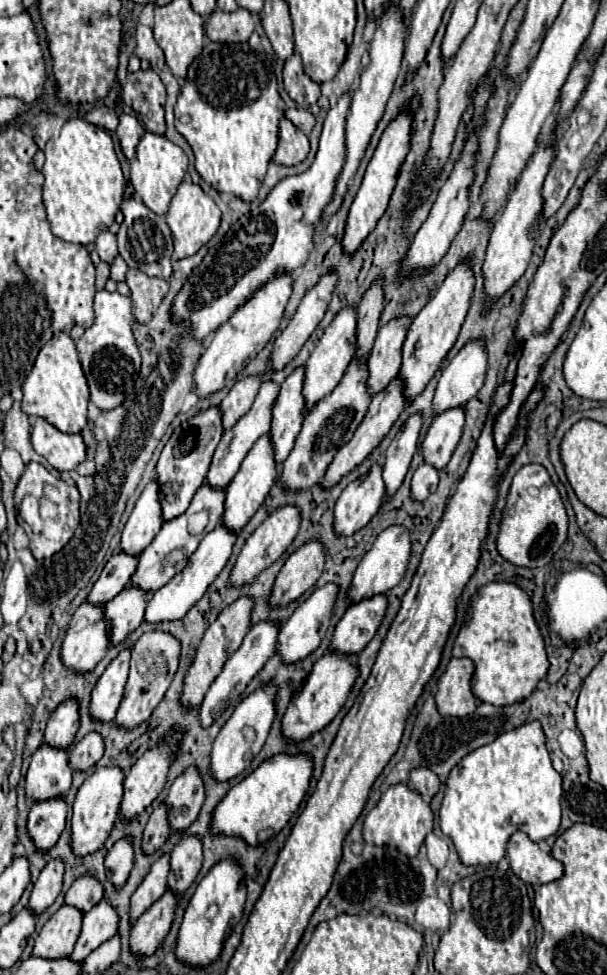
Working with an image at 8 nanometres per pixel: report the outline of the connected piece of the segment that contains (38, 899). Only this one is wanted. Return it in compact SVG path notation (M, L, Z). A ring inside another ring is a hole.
M50 859L42 869L38 881L34 883L34 891L30 897L30 909L34 913L42 913L52 901L56 901L58 893L62 891L62 877L64 877L64 861Z

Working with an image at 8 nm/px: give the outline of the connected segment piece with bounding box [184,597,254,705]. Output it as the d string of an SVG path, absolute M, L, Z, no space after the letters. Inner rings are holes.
M240 597L234 603L230 603L220 615L218 619L206 629L202 643L198 647L196 659L192 663L192 669L188 671L188 677L184 681L184 701L188 701L188 705L200 705L204 699L204 693L208 691L208 687L212 685L212 681L218 677L218 673L222 671L224 663L230 659L230 655L242 645L248 629L252 627L250 621L250 613L254 607L254 599L252 597Z

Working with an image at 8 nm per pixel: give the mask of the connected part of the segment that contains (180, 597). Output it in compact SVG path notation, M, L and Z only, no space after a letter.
M224 523L216 525L210 533L206 533L204 539L200 541L198 549L190 555L186 567L180 573L176 573L164 587L160 587L152 595L152 601L148 601L148 609L146 609L146 621L160 623L160 621L176 621L176 619L184 617L184 613L188 613L188 609L196 601L200 601L200 597L206 593L208 585L224 569L228 557L232 555L232 547L236 543L236 537L238 537L238 533L232 531L230 527L226 527Z

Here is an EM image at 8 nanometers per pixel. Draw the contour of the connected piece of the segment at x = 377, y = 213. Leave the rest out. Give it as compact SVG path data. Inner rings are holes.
M404 107L392 121L390 125L384 129L380 143L368 163L362 187L350 207L350 215L348 215L348 225L346 225L346 235L344 235L344 251L352 253L352 249L360 247L360 241L364 241L364 237L368 237L368 233L376 227L376 221L384 215L384 209L388 207L392 189L396 185L396 177L400 171L400 165L404 163L404 157L408 155L410 149L410 139L412 139L412 111L408 107Z

